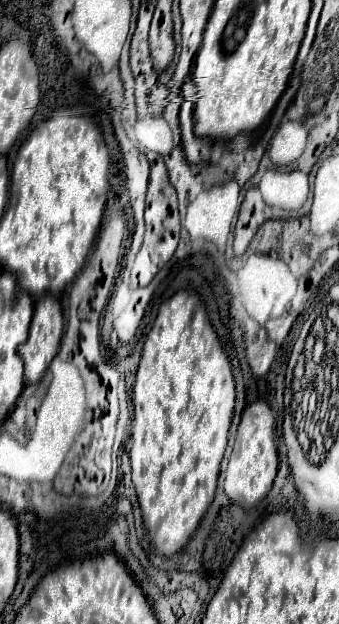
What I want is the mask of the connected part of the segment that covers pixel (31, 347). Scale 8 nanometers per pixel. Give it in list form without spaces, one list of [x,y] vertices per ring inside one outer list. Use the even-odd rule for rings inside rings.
[[[41,297],[35,305],[29,339],[19,345],[17,353],[23,357],[25,379],[37,385],[47,371],[49,363],[59,351],[59,341],[63,335],[63,313],[55,297]]]

